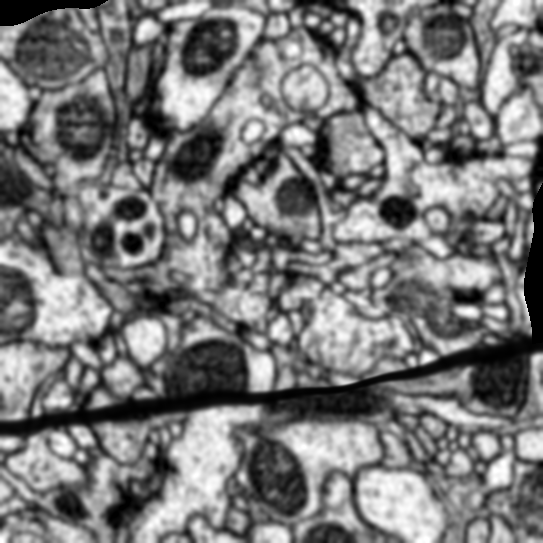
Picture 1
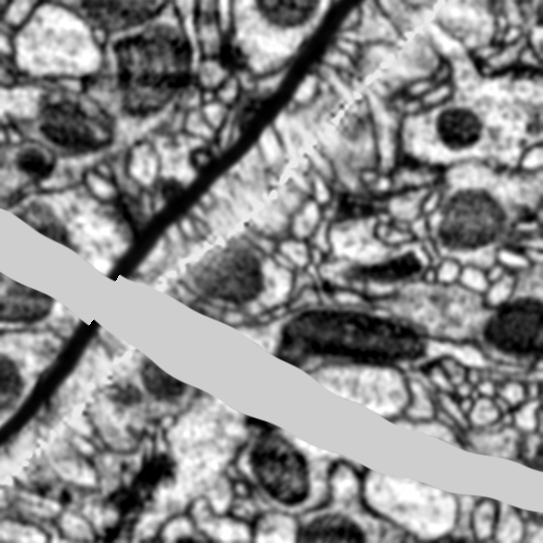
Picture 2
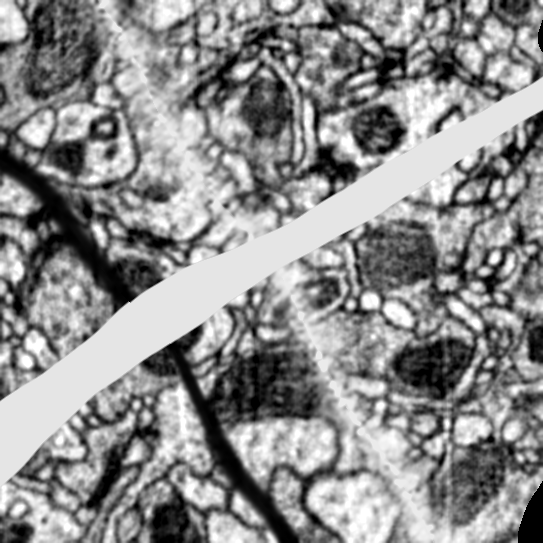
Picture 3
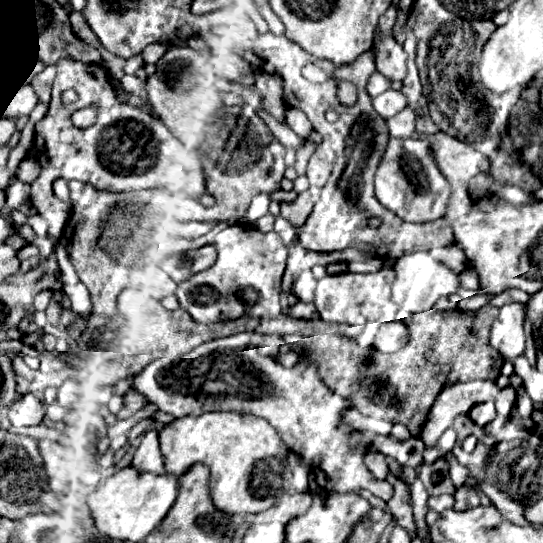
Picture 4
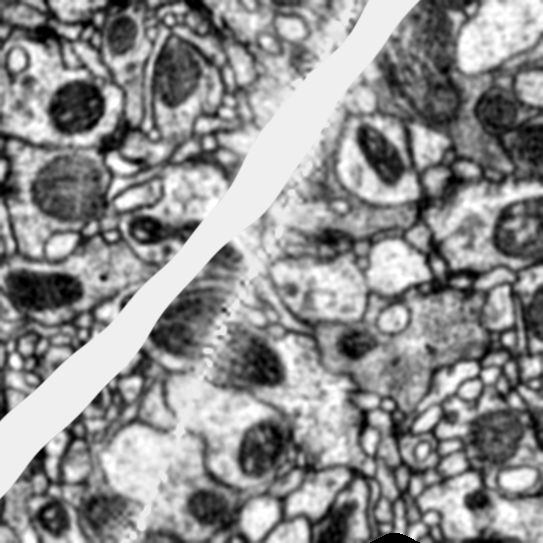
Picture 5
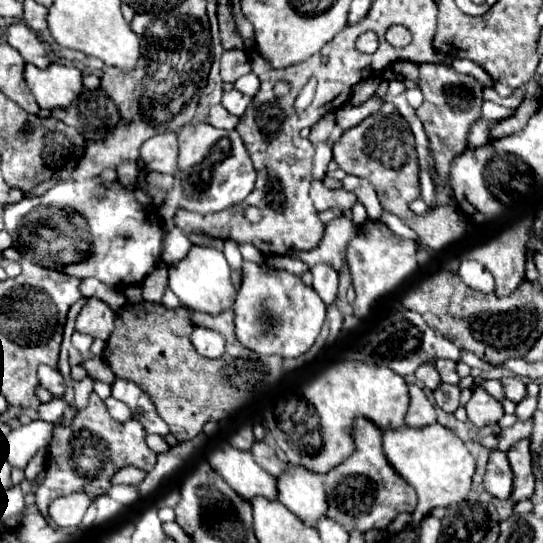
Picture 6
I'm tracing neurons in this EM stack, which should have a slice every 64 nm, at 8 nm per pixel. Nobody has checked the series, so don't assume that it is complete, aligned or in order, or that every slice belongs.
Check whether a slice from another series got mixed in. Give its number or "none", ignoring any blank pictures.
none

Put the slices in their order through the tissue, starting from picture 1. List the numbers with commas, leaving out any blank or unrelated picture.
1, 2, 3, 6, 5, 4

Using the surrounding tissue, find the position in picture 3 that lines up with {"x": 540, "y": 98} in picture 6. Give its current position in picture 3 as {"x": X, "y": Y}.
{"x": 425, "y": 61}

